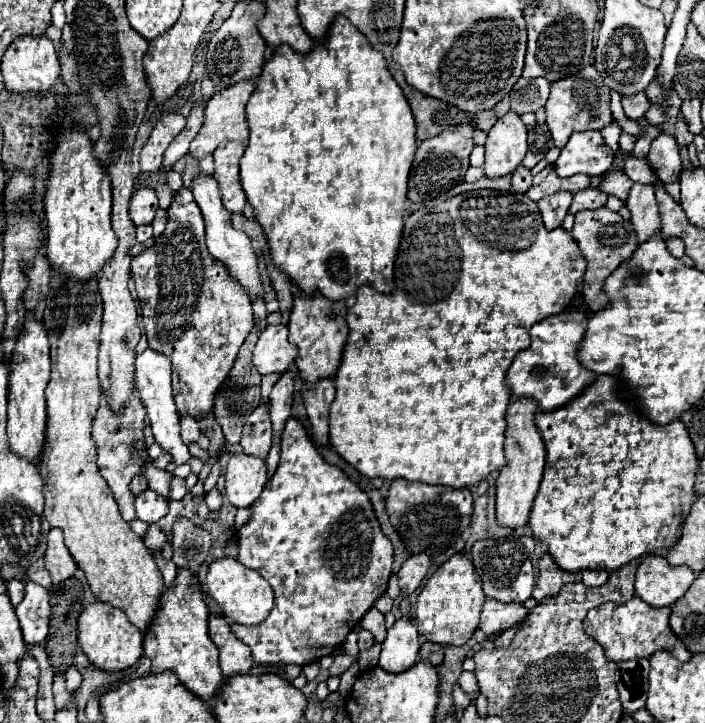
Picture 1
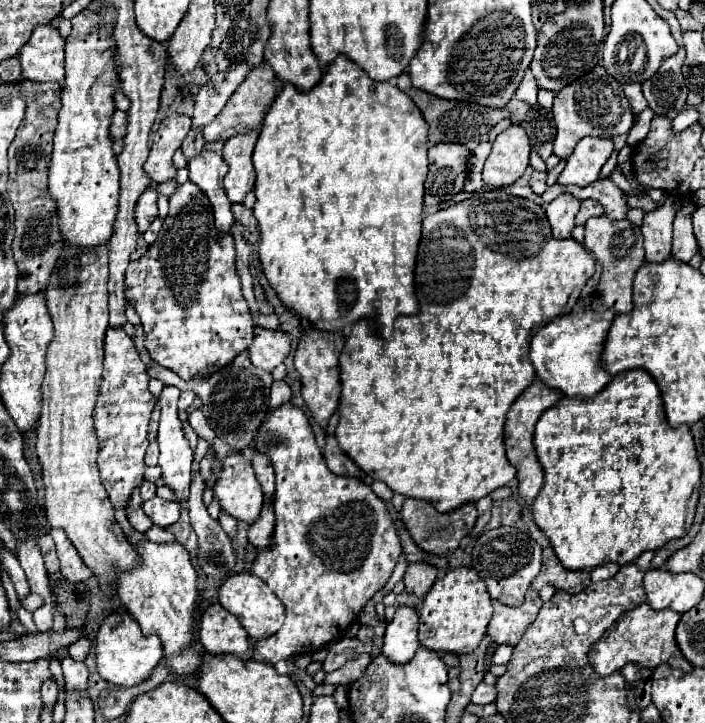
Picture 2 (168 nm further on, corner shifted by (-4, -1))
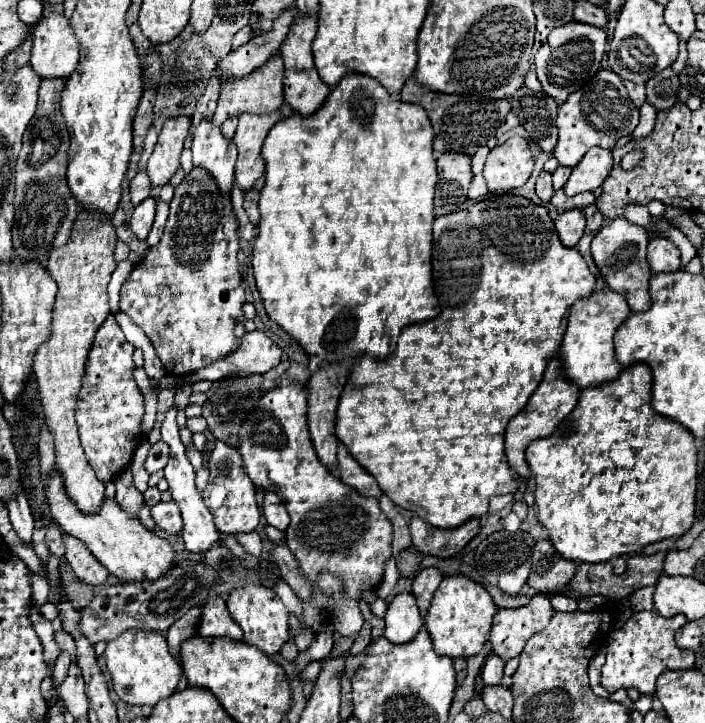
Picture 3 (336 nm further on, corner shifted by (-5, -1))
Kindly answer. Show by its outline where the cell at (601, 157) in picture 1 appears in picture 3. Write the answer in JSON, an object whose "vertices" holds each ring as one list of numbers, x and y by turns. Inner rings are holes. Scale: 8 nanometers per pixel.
{"vertices":[[592,148,572,170,570,180,564,186,564,192,568,196,592,192,606,180,610,170,612,170,612,152,604,148]]}

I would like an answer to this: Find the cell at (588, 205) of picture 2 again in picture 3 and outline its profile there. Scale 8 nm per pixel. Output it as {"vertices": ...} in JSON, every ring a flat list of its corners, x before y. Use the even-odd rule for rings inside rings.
{"vertices":[[590,204,588,208,584,208,584,214,586,214,586,234,596,234,604,226,600,210,596,208,596,204]]}

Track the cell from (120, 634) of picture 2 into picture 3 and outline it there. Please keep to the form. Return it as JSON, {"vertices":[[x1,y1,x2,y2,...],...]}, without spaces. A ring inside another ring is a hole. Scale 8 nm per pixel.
{"vertices":[[128,630,116,640,108,642,104,656,108,662,108,670,112,674,112,688,126,704,156,706,160,700,172,696,178,690,182,666,170,654,166,638,160,632]]}

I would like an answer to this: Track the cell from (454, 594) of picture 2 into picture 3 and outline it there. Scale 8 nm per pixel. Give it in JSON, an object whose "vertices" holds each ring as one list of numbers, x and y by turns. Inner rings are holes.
{"vertices":[[466,576,444,578,440,582,440,588,436,590,436,596,426,616,426,628,432,636,434,650,440,656,448,656,452,660,470,658,478,654,484,642,488,640,488,632,492,628,492,618,496,612,498,608,492,602,492,596,488,594,488,590,476,584,474,580]]}

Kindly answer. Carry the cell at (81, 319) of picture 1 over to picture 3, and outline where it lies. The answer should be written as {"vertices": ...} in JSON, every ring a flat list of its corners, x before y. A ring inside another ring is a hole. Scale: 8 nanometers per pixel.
{"vertices":[[84,210,78,212,68,242,62,248,52,250,46,264,48,272,58,284,58,294,52,312,50,338,44,344,40,344,34,356,34,378,40,388,46,424,56,440,56,466,64,476,68,496,82,512,90,514,94,514,104,500,104,484,96,478,92,466,84,456,74,412,76,412,76,394,82,384,94,334,110,314,106,286,116,268,114,262,116,240,118,240,116,232,114,226,110,226,108,216,100,216,100,212,84,212]]}

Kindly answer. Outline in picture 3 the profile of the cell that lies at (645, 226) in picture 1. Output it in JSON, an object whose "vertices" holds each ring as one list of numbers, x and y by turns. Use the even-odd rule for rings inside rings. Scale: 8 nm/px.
{"vertices":[[654,238,648,244,648,264,654,274,676,272,682,268,680,250,668,238]]}

